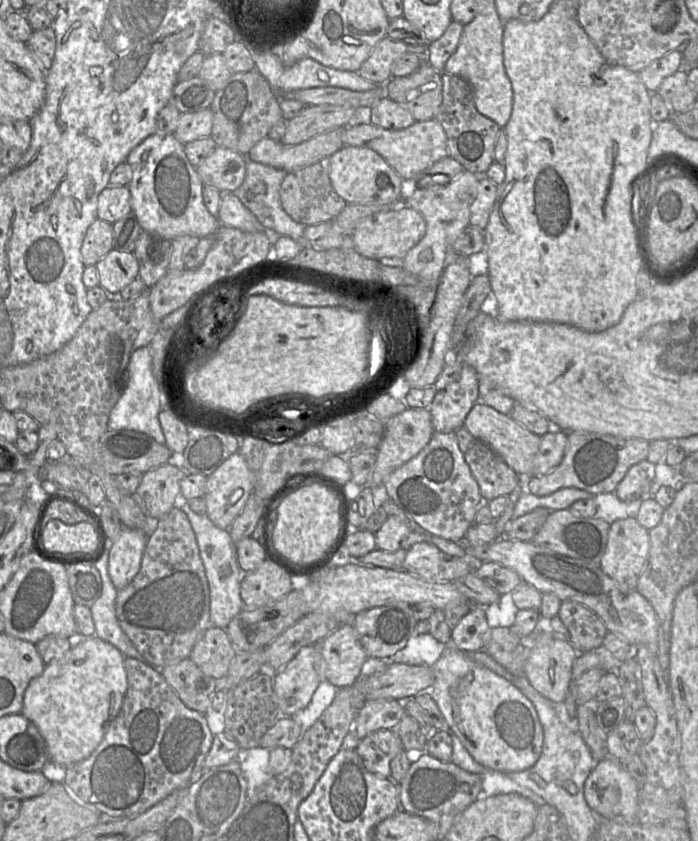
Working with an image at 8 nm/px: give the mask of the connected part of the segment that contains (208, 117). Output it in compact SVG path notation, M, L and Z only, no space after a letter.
M208 107L196 112L182 113L173 133L183 144L211 135L213 112Z

